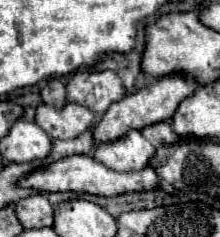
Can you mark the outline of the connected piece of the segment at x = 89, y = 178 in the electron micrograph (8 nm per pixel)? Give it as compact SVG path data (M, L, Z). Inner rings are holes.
M72 155L72 157L50 163L48 167L32 171L28 177L20 179L20 185L36 189L36 191L76 191L76 193L114 197L114 195L124 195L124 193L134 193L134 191L154 191L160 187L160 179L150 167L136 173L120 173L120 171L104 167L100 161L88 155Z

